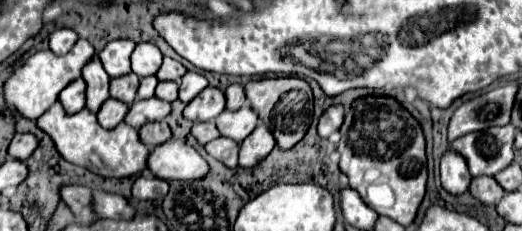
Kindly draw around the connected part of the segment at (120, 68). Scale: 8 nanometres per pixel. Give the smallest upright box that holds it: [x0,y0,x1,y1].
[100,40,136,78]

